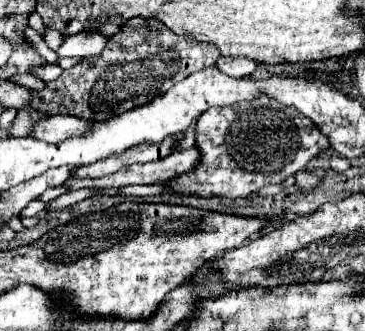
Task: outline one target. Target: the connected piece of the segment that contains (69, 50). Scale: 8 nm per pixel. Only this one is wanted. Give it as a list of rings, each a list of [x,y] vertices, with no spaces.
[[[80,31],[76,35],[64,35],[62,45],[58,47],[56,55],[58,57],[94,57],[102,53],[106,47],[108,37],[90,33],[90,31]]]

